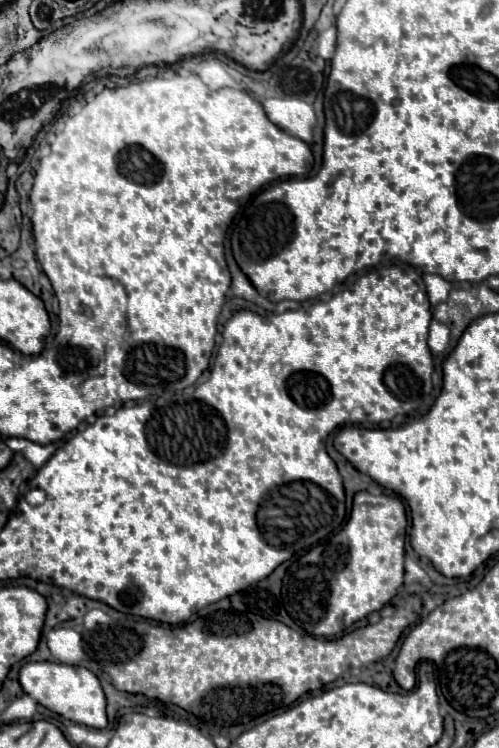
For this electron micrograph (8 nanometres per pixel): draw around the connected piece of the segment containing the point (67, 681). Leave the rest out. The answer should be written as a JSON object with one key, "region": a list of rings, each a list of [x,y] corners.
{"region":[[[28,662],[20,670],[20,684],[28,696],[32,696],[36,702],[46,706],[48,710],[84,724],[88,728],[106,728],[106,696],[102,692],[102,686],[98,678],[82,666],[68,666],[60,662]]]}

